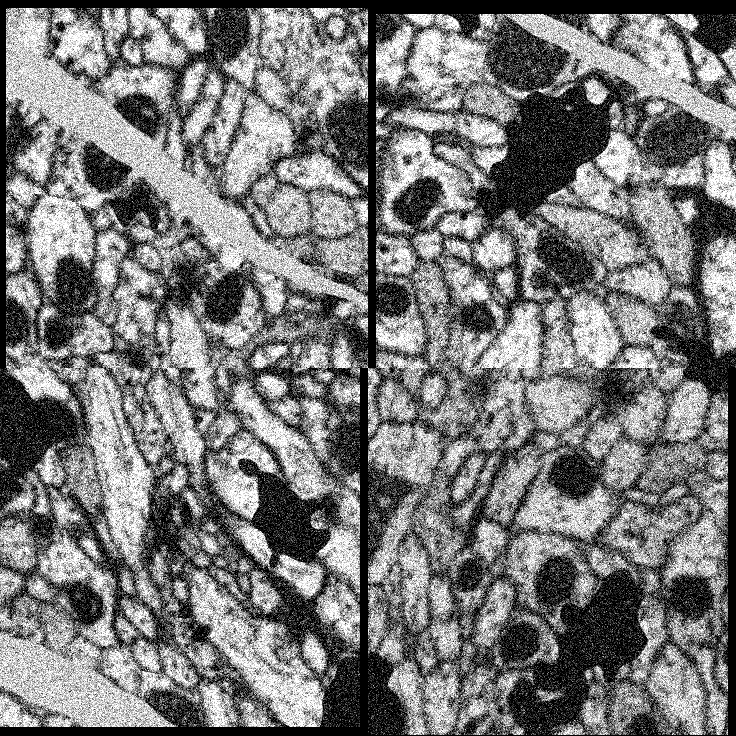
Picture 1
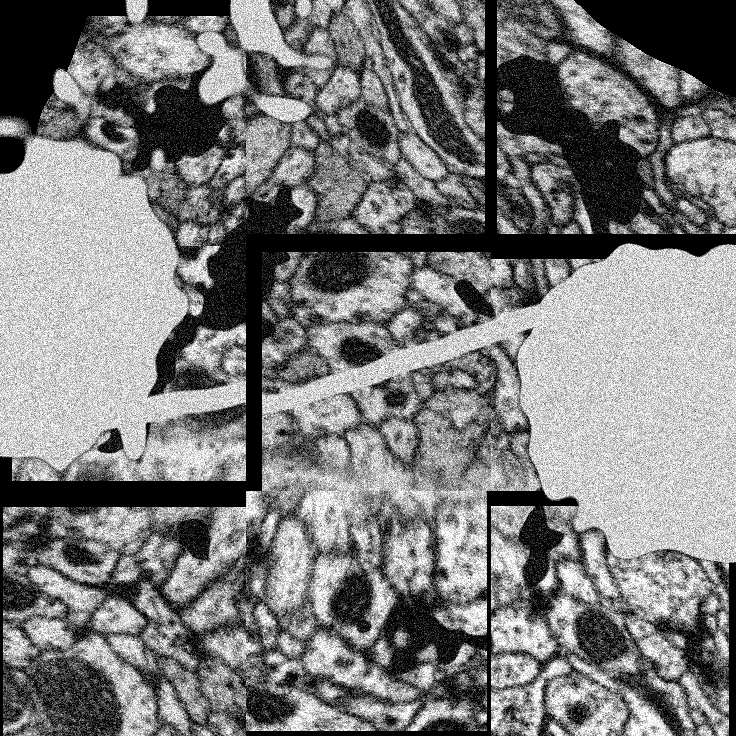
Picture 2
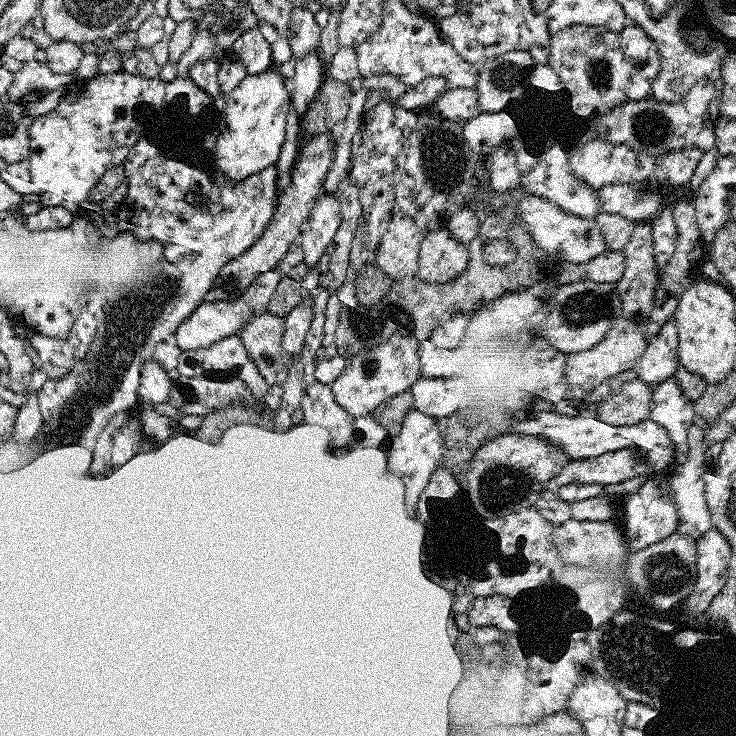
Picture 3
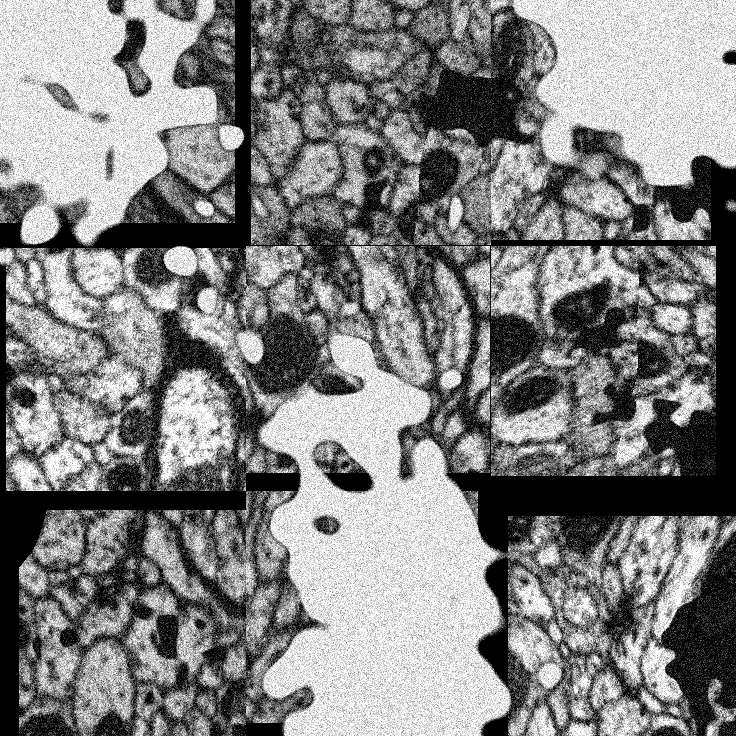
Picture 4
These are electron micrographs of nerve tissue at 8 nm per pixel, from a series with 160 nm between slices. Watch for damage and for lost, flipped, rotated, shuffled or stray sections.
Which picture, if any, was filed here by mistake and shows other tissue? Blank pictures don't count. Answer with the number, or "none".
none

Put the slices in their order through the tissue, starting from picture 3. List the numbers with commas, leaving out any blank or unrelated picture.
3, 2, 4, 1

